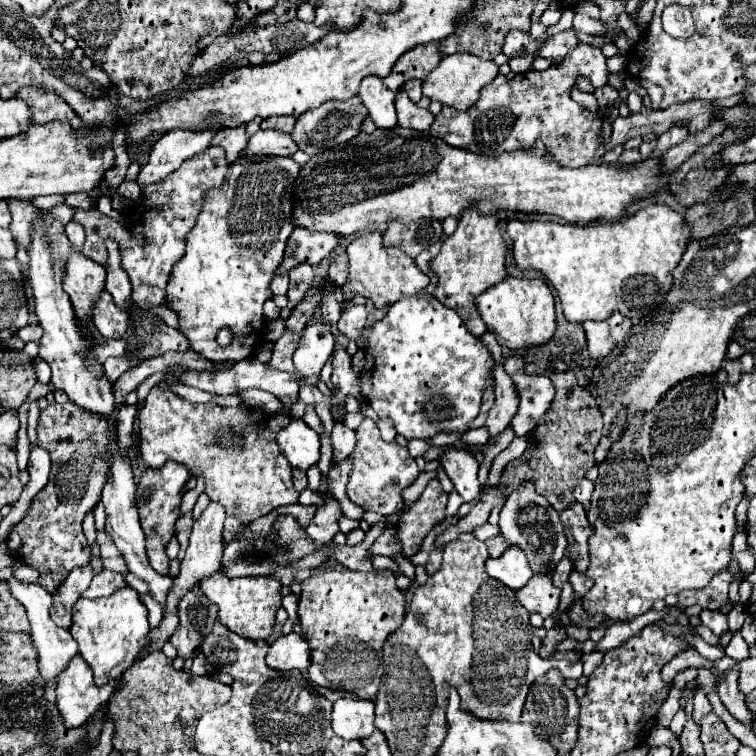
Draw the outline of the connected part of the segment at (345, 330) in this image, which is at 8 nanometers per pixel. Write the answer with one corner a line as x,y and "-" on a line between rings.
352,299
342,301
342,311
340,311
340,321
338,321
338,331
342,335
346,335
348,339
356,339
362,335
364,327
366,327
366,319
368,319
368,311
364,305
354,303

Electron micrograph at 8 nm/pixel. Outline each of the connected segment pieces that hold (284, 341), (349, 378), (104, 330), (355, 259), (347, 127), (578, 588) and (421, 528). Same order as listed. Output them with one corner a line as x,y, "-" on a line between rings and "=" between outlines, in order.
284,333
276,343
274,343
274,355
270,359
270,367
274,369
280,369
280,371
290,371
290,373
296,373
294,371
294,365
292,365
292,353
298,345
298,339
300,339
300,333
294,335
294,333
=
342,343
334,345
332,367
334,367
332,383
338,389
334,399
336,399
336,405
344,405
346,395
354,395
354,397
360,395
360,381
358,381
358,375
354,375
354,371
352,371
350,355
=
102,291
92,307
92,321
102,337
120,339
128,327
128,313
112,303
108,291
=
380,231
356,237
348,245
346,253
350,257
350,275
342,289
370,297
378,309
388,307
406,295
416,295
430,283
430,279
414,265
414,259
404,255
400,247
384,247
=
354,95
348,101
334,101
334,103
322,103
320,107
306,111
304,115
298,117
296,127
292,131
292,139
298,143
298,147
308,153
316,155
320,151
332,149
340,143
346,143
348,139
354,139
360,133
362,121
368,117
368,109
360,103
360,97
=
572,569
572,573
570,573
570,585
574,587
574,593
576,593
578,599
580,599
580,597
584,597
591,589
593,580
590,579
590,577
586,577
584,573
=
430,479
420,499
416,499
410,509
400,515
398,537
406,557
412,557
420,549
420,543
428,535
428,531
446,517
446,499
448,495
442,491
438,479

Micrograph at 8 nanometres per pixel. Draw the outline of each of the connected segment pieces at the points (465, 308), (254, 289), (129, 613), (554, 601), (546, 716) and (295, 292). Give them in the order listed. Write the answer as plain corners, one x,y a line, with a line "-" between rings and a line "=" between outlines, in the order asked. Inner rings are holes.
476,205
468,207
468,211
464,211
464,215
460,217
456,231
442,241
442,249
430,265
438,275
434,297
440,299
446,307
458,311
472,335
482,337
486,333
486,323
474,307
474,297
506,277
506,243
500,233
498,211
480,215
476,211
=
240,157
228,165
224,183
204,193
196,225
186,235
186,253
174,265
168,283
168,301
172,305
172,311
176,311
180,317
180,331
186,335
190,347
204,359
242,361
246,357
252,357
258,343
262,343
262,305
266,299
272,299
270,281
276,277
276,269
284,257
286,241
294,231
292,193
298,175
300,165
292,157
-
222,327
230,327
234,331
232,343
228,347
220,347
216,343
216,333
=
122,587
110,597
78,599
72,609
70,633
78,641
78,653
92,667
96,685
120,677
122,671
134,663
138,653
146,649
148,631
148,609
132,587
=
538,573
516,591
516,597
528,613
540,613
546,619
558,609
560,589
552,583
548,573
=
550,669
546,675
536,679
536,683
530,687
522,711
522,721
532,723
536,727
536,733
542,739
548,739
552,747
558,751
558,755
564,755
574,747
578,733
578,699
574,691
564,685
564,677
560,675
558,669
=
302,263
302,265
294,267
294,269
288,273
288,277
290,277
290,289
288,289
286,295
288,295
290,301
298,303
300,299
304,299
306,291
308,291
308,289
312,287
312,283
314,283
312,267
310,267
308,263

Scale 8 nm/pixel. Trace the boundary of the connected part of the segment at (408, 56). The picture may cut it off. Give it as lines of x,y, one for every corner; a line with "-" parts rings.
432,41
428,45
418,45
406,51
394,65
392,73
384,79
384,85
392,91
400,91
410,79
426,79
426,75
440,63
440,43

